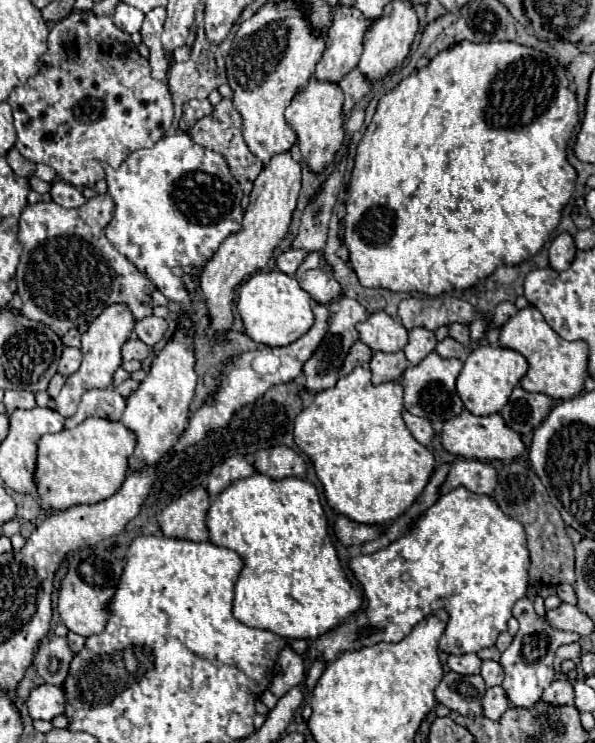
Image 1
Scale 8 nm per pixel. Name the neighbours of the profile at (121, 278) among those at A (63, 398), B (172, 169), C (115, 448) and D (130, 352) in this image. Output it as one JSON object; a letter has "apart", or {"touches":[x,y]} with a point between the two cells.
{"A":{"touches":[114,303]},"B":{"touches":[121,252]},"C":"apart","D":"apart"}

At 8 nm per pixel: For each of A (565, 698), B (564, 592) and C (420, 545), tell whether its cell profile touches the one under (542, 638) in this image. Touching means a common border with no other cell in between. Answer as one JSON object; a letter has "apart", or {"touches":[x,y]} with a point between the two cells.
{"A":{"touches":[547,686]},"B":"apart","C":{"touches":[515,602]}}

